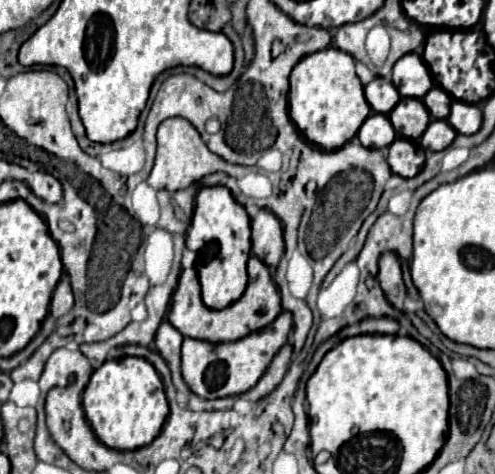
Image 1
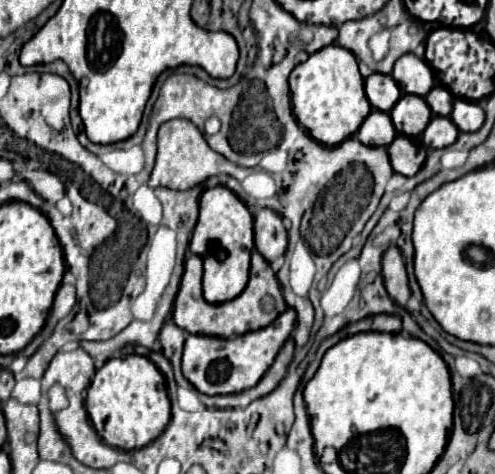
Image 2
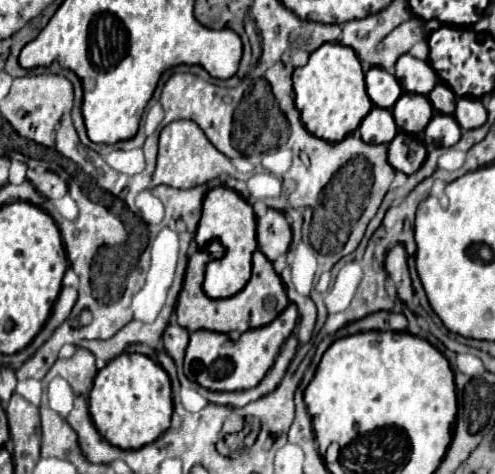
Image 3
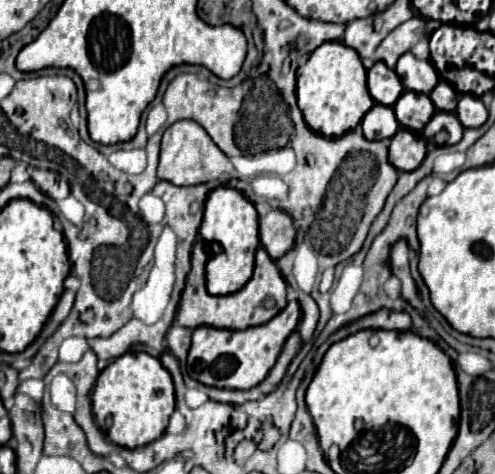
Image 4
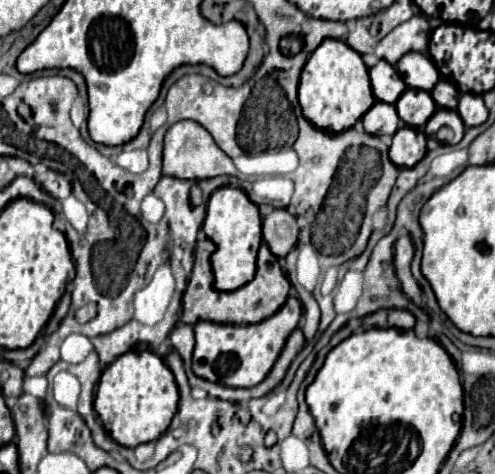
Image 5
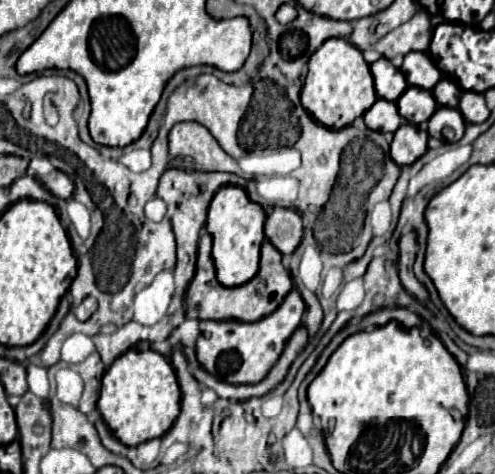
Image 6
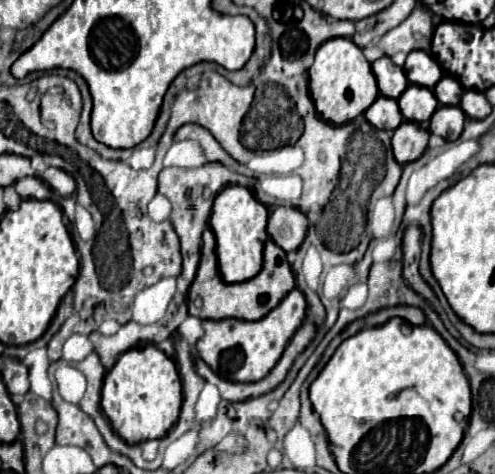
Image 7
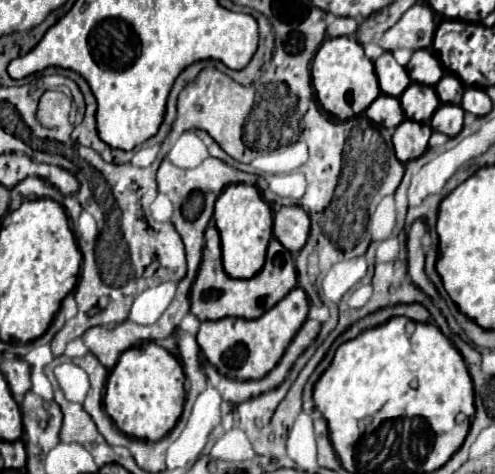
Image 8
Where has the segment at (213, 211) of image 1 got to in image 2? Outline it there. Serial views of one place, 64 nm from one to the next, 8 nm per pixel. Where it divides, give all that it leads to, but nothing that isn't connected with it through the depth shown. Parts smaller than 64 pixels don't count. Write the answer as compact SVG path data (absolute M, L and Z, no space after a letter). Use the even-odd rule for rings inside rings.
M216 186L204 190L200 198L200 218L194 228L190 250L204 260L204 298L212 304L234 300L248 284L250 272L250 252L254 248L254 218L248 206L226 186ZM216 250L226 250L226 258L216 258Z

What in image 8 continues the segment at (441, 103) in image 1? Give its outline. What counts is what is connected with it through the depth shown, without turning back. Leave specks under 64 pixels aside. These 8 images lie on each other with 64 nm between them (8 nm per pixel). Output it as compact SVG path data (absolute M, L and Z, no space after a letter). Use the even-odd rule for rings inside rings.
M446 74L440 80L440 84L436 84L436 94L444 104L460 104L464 92L466 92L466 86L460 84L460 80L452 74Z

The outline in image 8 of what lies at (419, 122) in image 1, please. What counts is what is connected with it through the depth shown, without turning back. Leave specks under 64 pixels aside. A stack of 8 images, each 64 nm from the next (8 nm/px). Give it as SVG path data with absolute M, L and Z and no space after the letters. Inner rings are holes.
M412 82L400 96L402 110L406 118L416 122L428 122L436 108L440 106L440 98L436 96L434 88L428 88L426 84Z

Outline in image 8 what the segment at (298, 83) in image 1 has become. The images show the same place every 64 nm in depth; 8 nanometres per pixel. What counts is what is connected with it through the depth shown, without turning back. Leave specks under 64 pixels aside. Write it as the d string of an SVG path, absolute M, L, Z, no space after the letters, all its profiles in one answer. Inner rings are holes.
M348 36L328 38L320 46L312 62L312 86L320 106L336 120L358 116L368 108L368 104L372 104L372 100L376 100L376 96L382 94L374 72L374 62L368 60L362 46Z

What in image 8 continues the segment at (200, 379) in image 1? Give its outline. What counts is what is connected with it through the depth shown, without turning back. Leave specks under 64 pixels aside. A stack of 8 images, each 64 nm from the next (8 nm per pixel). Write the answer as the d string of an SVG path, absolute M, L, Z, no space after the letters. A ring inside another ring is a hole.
M296 286L286 298L282 298L274 308L264 312L260 318L222 318L214 322L202 322L196 334L198 344L212 366L218 368L220 374L238 380L258 380L264 378L284 356L290 340L300 330L308 316L308 296Z

